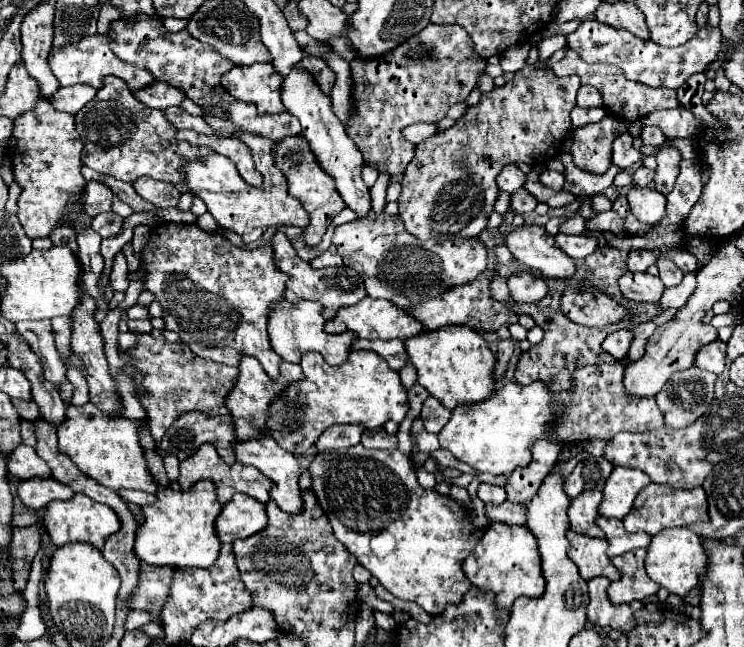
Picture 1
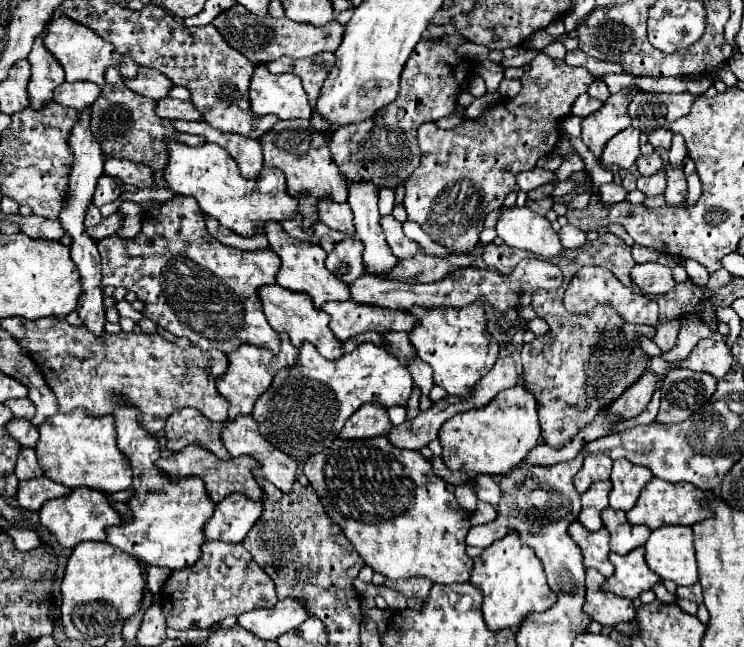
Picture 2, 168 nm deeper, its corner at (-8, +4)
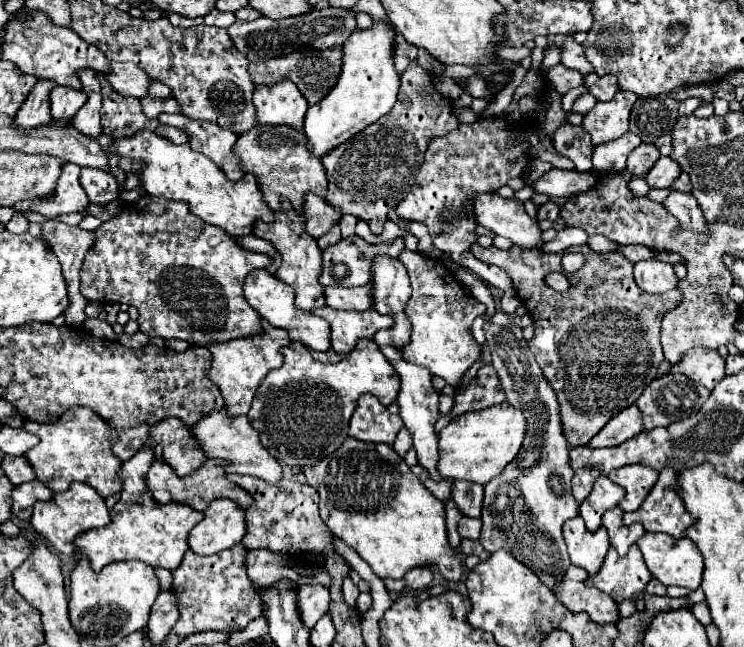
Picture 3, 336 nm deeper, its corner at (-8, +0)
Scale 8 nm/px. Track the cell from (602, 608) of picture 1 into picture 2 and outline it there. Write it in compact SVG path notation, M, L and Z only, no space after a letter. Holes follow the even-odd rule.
M586 569L584 613L588 613L592 617L592 621L598 621L600 625L608 625L608 627L634 621L636 609L634 609L632 601L620 599L614 593L604 593L600 589L604 579L606 577L600 575L596 569Z

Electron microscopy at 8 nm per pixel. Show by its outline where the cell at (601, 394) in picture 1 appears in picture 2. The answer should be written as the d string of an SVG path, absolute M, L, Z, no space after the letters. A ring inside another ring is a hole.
M516 385L508 391L500 391L486 407L464 411L448 419L438 433L442 445L442 459L450 471L488 473L500 475L518 465L540 439L540 423L534 395Z

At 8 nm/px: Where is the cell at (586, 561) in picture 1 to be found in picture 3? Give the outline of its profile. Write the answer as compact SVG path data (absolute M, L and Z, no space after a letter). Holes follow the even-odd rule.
M578 515L564 523L564 539L572 565L586 569L590 575L596 575L602 567L606 551L610 549L606 529L600 527L596 533L590 533Z

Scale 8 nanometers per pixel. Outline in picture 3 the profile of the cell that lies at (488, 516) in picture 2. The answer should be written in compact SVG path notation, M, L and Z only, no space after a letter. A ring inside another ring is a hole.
M462 517L460 525L458 525L458 533L462 539L478 539L480 537L480 529L482 529L482 521L474 519L474 517Z

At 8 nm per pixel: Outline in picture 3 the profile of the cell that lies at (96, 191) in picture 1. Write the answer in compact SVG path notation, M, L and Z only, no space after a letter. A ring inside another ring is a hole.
M82 169L80 183L88 193L88 199L96 205L106 205L118 199L118 181L108 173L100 173L100 169Z

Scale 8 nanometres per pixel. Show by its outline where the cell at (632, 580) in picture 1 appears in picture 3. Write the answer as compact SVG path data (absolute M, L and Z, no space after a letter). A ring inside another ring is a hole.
M632 545L626 557L618 557L616 549L610 549L600 573L592 575L588 579L588 585L608 593L614 601L620 603L626 599L634 599L634 595L642 593L650 579L652 575L644 565L638 545Z

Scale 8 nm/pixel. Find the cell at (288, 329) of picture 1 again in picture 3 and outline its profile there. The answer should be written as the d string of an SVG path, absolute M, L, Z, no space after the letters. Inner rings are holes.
M260 269L256 273L250 273L250 277L246 277L244 297L262 315L262 319L266 319L274 327L286 329L292 341L300 341L306 347L310 347L312 351L328 351L330 349L330 325L328 325L328 321L322 317L316 317L314 313L298 311L294 307L292 289L288 289L288 285L284 285L280 279L276 279L268 271Z

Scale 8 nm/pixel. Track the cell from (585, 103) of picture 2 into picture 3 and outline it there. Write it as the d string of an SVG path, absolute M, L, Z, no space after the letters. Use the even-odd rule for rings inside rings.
M584 93L580 95L576 101L574 101L574 107L572 107L572 113L580 113L580 115L586 115L592 107L596 105L596 97L592 97L590 93Z

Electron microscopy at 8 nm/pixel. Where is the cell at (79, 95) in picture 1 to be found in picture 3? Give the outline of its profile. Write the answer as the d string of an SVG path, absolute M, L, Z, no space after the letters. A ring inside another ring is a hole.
M54 87L50 93L50 107L54 119L72 119L84 103L86 103L86 93L78 89Z

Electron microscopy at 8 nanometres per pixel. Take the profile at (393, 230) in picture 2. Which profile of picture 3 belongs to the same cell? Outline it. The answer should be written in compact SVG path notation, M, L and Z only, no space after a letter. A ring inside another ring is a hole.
M404 249L398 259L408 269L412 283L412 297L406 305L406 315L412 323L412 339L402 351L404 359L428 367L432 375L456 387L462 383L468 369L482 357L482 347L472 337L470 327L476 317L486 313L486 305L464 293L460 281L438 259L410 249Z

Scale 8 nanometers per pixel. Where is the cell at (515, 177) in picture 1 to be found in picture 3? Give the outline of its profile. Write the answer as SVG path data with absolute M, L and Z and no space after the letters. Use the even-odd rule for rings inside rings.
M550 169L538 181L532 183L534 193L544 193L550 197L570 197L574 193L586 191L596 183L596 177L580 171L562 171Z

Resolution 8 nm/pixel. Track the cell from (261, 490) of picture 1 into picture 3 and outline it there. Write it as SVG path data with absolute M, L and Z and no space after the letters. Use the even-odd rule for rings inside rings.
M208 459L208 463L202 469L196 469L196 473L186 475L186 477L176 475L168 463L154 461L146 473L146 485L150 487L150 491L158 503L186 503L198 511L206 511L206 507L214 499L232 499L234 503L238 503L244 509L248 505L252 505L252 495L248 491L244 491L240 485L228 481L228 477L224 473L224 461L218 461L218 459L214 459L214 461Z

